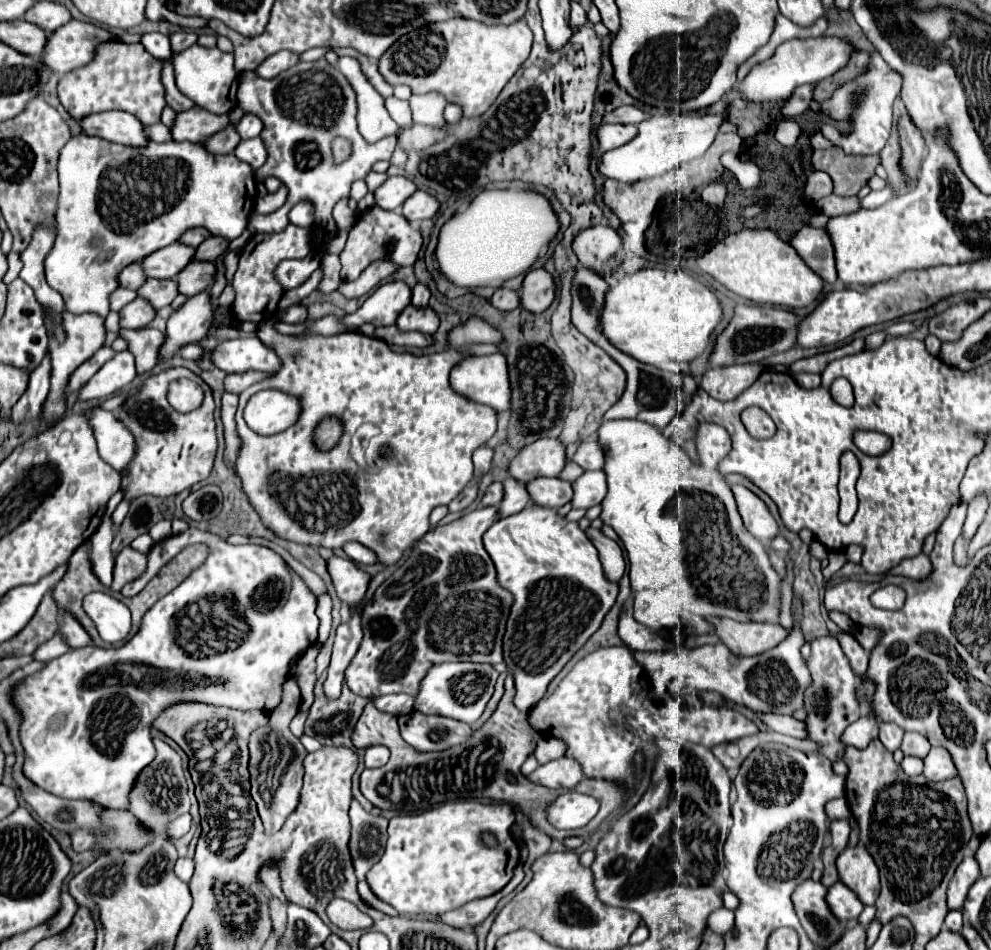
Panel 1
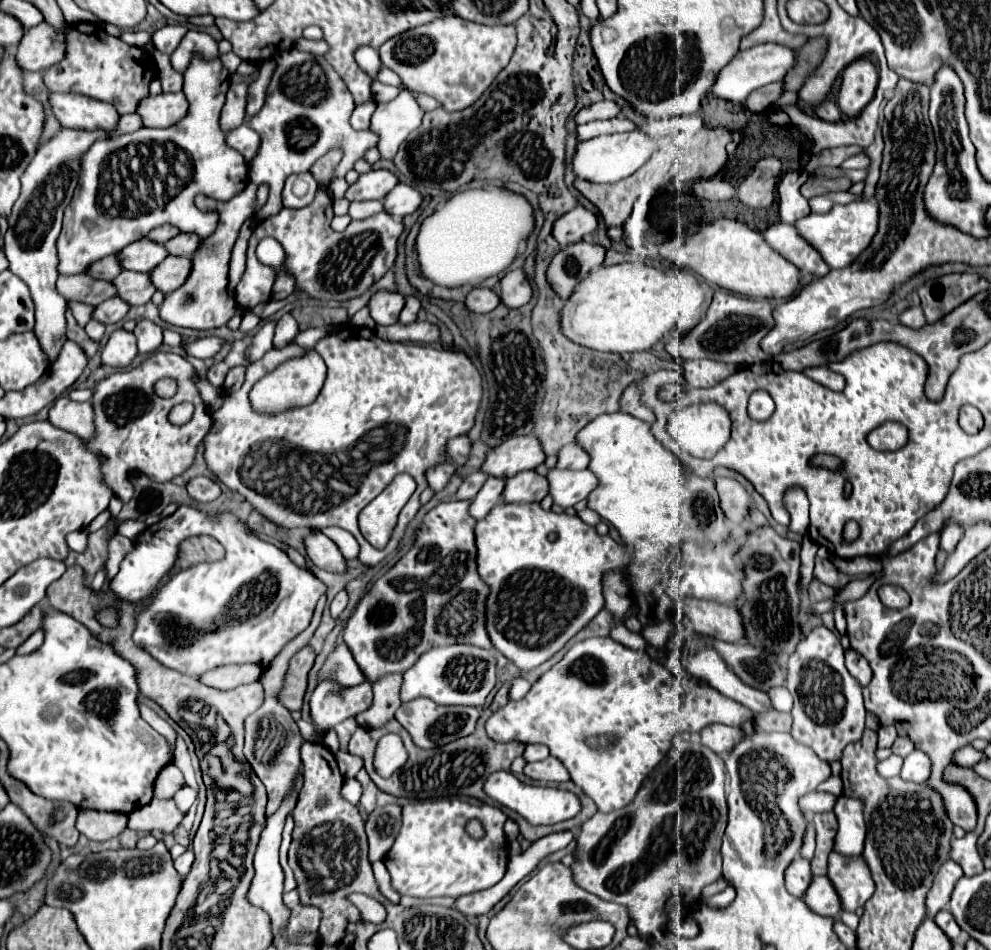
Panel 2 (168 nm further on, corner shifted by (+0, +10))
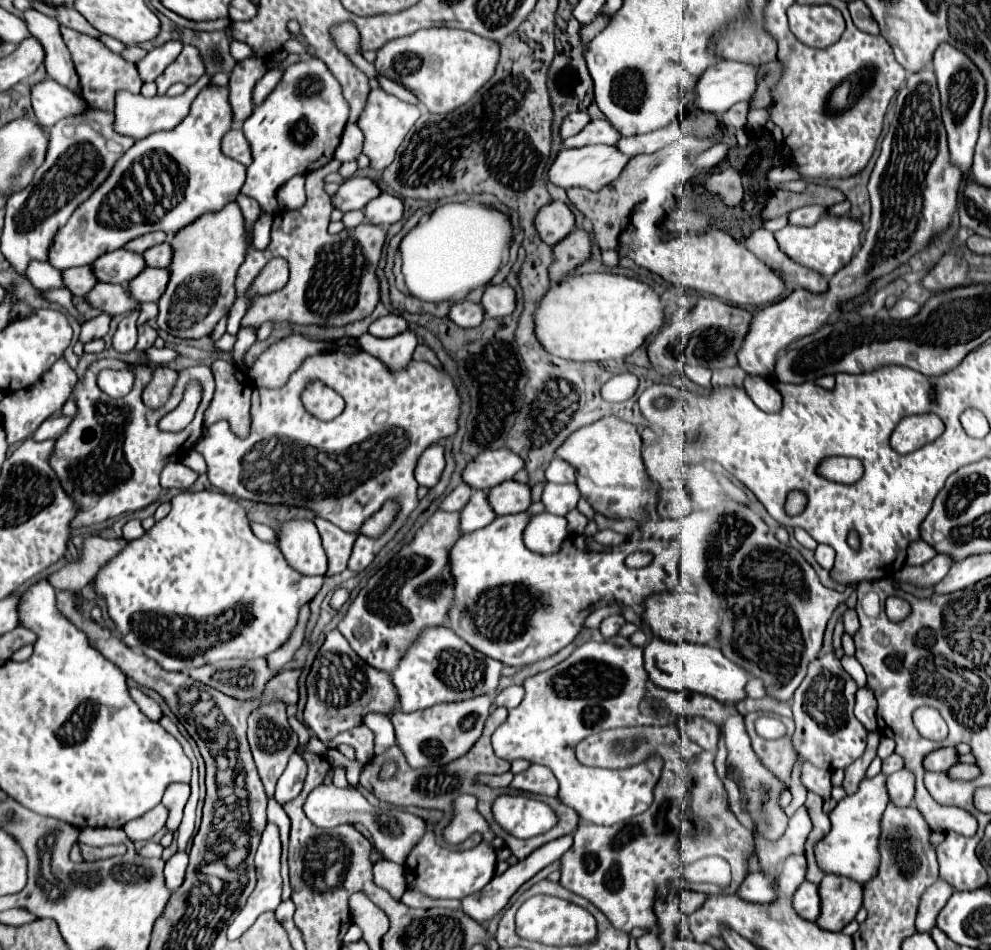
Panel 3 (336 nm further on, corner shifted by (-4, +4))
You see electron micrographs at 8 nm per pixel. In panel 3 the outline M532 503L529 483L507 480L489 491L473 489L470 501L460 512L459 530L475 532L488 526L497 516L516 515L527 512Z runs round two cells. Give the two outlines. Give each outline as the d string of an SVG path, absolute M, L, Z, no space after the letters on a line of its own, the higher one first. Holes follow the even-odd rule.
M507 480L487 491L487 502L497 516L516 515L527 512L532 503L532 489L529 483Z
M473 489L470 501L460 512L459 530L462 533L475 532L488 526L497 518L494 510L491 510L490 502L487 502L487 491Z

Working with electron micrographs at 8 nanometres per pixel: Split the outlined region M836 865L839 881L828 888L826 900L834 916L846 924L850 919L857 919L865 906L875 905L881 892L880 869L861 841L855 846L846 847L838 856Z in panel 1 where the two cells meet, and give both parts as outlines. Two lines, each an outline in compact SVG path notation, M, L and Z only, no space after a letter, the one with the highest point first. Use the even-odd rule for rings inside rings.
M863 842L846 847L838 856L836 865L839 882L853 889L865 906L875 905L881 892L880 869Z
M839 881L828 888L826 900L834 916L839 918L843 924L850 919L857 919L865 907L853 889Z

